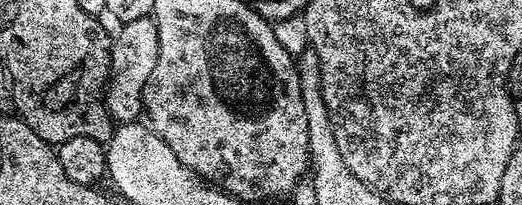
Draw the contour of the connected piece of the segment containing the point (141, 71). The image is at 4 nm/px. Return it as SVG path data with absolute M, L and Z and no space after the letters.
M151 18L132 20L121 24L118 29L112 37L109 83L105 85L103 95L107 110L114 121L133 122L142 115L141 95L147 86L147 78L151 78L151 70L155 70L155 62L159 58L159 34L157 23Z

